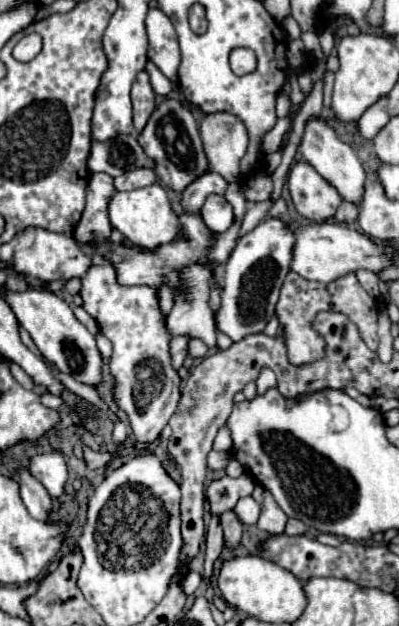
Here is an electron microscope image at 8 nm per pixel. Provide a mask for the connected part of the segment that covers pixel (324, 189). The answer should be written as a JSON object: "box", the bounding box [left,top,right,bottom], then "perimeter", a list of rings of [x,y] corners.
{"box":[288,162,342,222],"perimeter":[[[308,162],[292,164],[288,188],[296,210],[314,222],[332,218],[342,202],[338,190],[334,190]]]}

